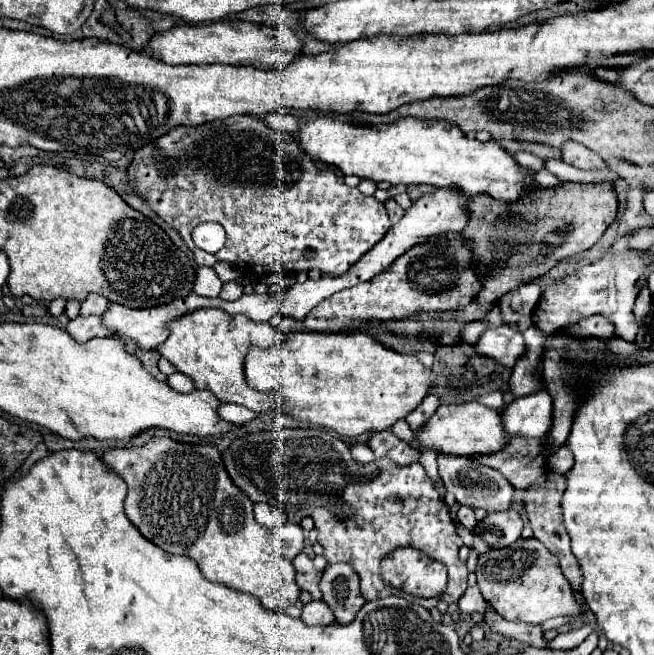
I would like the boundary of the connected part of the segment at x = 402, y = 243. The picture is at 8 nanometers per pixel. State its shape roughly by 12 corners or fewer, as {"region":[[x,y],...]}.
{"region":[[421,196],[343,276],[323,276],[327,296],[389,268],[423,240],[461,232],[463,196]]}

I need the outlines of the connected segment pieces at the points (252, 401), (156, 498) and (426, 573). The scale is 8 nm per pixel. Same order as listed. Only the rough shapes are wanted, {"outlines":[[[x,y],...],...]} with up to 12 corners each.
{"outlines":[[[221,310],[171,324],[157,350],[199,390],[271,412],[283,392],[245,380],[249,346],[285,334]],[[215,446],[105,450],[149,542],[263,608],[299,600]],[[413,548],[381,562],[383,578],[417,598],[445,590],[447,570]]]}

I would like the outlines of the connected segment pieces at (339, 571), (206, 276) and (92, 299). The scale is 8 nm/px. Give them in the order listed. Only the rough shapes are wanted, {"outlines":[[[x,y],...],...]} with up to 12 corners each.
{"outlines":[[[327,564],[321,592],[339,624],[365,604],[349,564]],[[197,268],[195,294],[219,296],[223,284],[213,268]],[[89,294],[81,314],[103,314],[109,302],[99,294]]]}

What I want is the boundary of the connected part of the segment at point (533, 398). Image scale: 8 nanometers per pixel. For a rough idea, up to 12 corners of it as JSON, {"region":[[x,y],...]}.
{"region":[[551,394],[515,398],[501,420],[511,436],[551,430]]}

